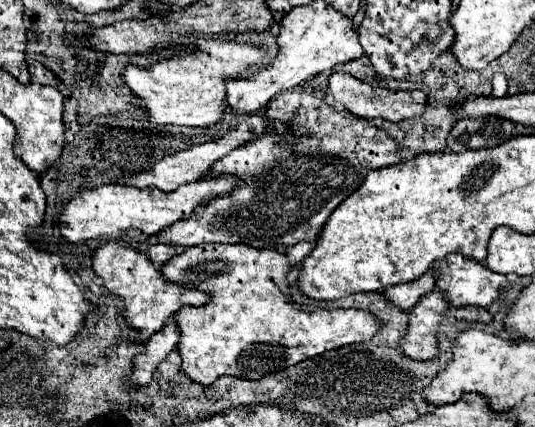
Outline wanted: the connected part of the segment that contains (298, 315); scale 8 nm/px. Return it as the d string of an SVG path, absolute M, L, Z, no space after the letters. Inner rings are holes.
M195 245L171 257L161 269L163 279L167 279L169 283L201 289L211 297L201 307L185 307L173 315L181 333L181 339L177 343L177 351L181 355L181 371L191 381L201 385L211 385L217 377L223 375L261 379L267 373L283 371L291 365L301 363L303 359L321 355L325 351L339 349L349 343L363 343L379 331L379 321L371 313L361 309L293 309L291 301L287 299L289 285L285 279L285 275L291 271L291 265L287 263L287 257L279 251L259 251L247 245ZM247 291L255 291L255 299L247 299Z

